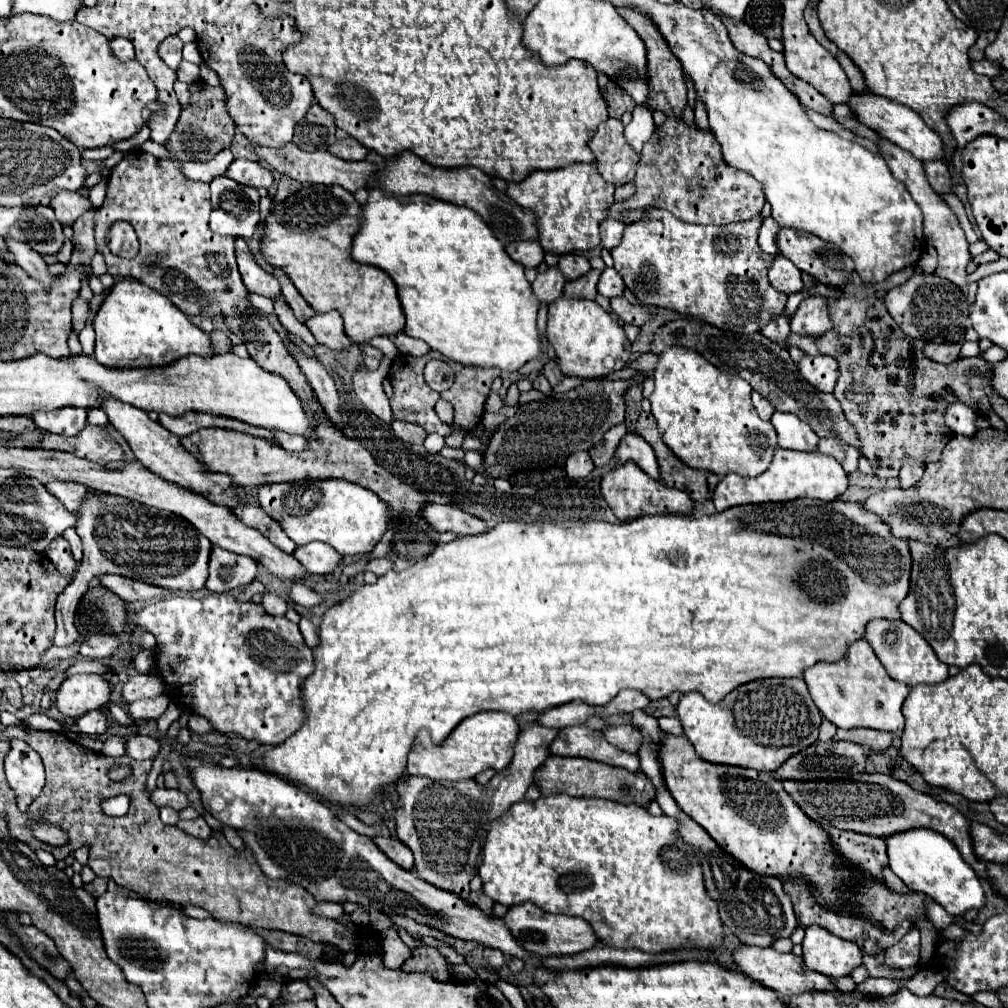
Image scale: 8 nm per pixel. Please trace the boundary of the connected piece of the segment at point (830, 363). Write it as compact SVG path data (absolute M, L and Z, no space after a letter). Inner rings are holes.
M803 356L797 364L801 376L821 392L833 392L839 370L831 356Z

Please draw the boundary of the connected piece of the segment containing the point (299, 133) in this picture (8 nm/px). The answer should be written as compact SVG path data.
M317 102L311 104L309 112L295 126L293 142L299 148L327 148L335 142L335 120Z

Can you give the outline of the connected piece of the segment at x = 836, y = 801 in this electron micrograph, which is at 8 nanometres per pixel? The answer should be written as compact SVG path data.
M859 774L853 780L817 780L817 782L793 782L785 780L783 788L787 794L799 804L799 808L813 820L821 824L835 826L839 830L851 830L861 834L871 834L879 838L887 838L913 828L929 828L945 838L949 838L963 860L977 872L979 878L987 880L993 886L993 880L987 876L987 866L973 852L973 840L969 832L967 818L947 802L937 802L935 798L913 790L909 784L895 780L885 774Z

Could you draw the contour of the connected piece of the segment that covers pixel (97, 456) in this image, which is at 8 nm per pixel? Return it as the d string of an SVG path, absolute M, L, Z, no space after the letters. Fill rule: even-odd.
M87 424L77 436L47 434L41 440L41 448L73 452L75 456L95 460L97 464L109 464L113 460L125 458L121 444L109 434L109 430L105 426L93 426L93 424Z

